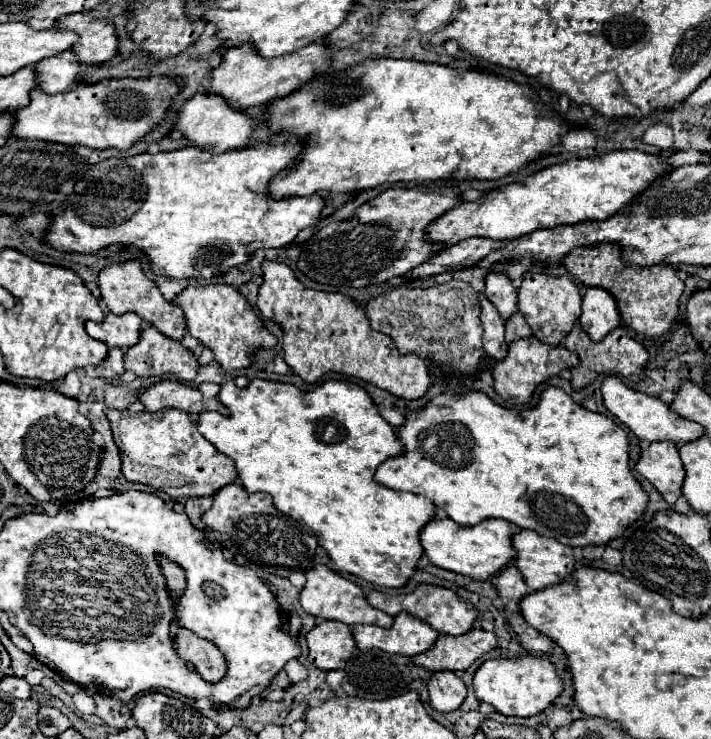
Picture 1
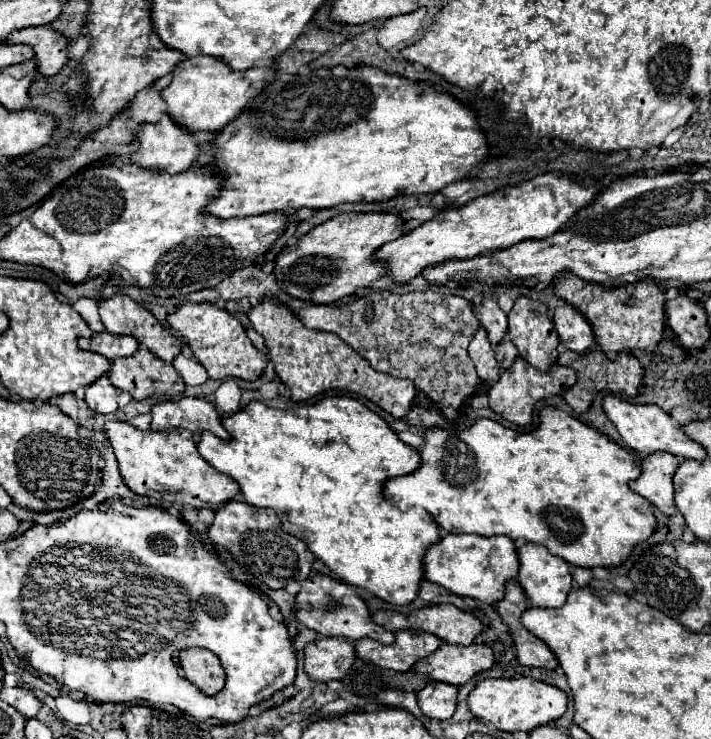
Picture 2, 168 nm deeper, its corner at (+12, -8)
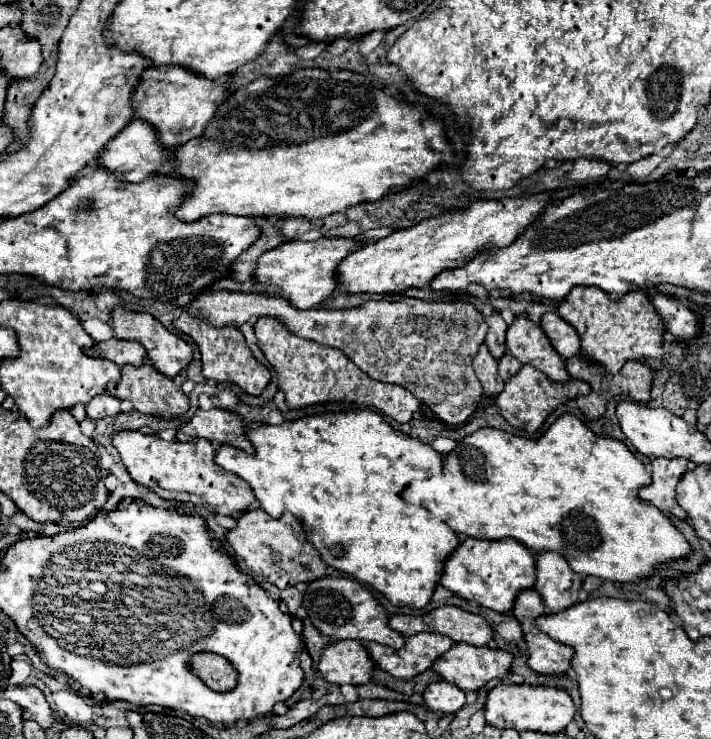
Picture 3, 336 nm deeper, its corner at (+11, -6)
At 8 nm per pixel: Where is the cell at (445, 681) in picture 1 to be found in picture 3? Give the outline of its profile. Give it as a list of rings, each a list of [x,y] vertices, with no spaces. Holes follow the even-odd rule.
[[[435,681],[423,693],[425,705],[437,713],[457,713],[465,705],[465,693],[447,681]]]

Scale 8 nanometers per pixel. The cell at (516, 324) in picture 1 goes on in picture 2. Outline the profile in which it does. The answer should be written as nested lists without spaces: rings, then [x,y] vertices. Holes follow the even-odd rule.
[[[502,339],[502,341],[494,347],[494,353],[496,353],[496,359],[498,359],[498,363],[500,363],[502,367],[510,367],[512,361],[514,361],[514,357],[518,355],[516,345],[514,345],[510,339]]]

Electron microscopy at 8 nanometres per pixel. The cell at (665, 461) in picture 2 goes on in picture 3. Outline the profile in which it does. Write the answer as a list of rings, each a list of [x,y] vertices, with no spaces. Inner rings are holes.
[[[663,457],[653,459],[651,463],[653,481],[651,485],[639,491],[639,497],[677,519],[687,519],[687,513],[675,501],[675,487],[683,477],[683,473],[687,473],[687,469],[689,461],[685,459],[663,459]]]

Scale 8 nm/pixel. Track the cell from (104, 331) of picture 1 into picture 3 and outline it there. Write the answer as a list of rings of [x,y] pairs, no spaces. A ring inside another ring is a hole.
[[[109,339],[109,341],[101,341],[95,343],[93,349],[87,351],[87,355],[93,357],[101,357],[101,359],[109,359],[113,363],[121,365],[135,365],[139,367],[145,361],[145,349],[141,343],[137,341],[121,341],[121,339]]]

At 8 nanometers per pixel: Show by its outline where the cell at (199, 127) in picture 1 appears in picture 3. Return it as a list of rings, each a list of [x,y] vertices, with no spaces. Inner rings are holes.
[[[131,119],[125,129],[121,129],[105,147],[103,153],[99,155],[99,165],[111,173],[117,175],[117,179],[121,181],[129,181],[129,183],[139,183],[145,177],[153,175],[153,171],[165,161],[165,149],[163,145],[159,145],[157,133],[153,127],[149,127],[149,123],[139,121],[139,119]]]

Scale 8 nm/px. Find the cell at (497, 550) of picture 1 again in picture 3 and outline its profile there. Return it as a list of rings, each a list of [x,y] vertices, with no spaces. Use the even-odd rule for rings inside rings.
[[[469,537],[445,561],[441,585],[463,599],[475,599],[481,607],[497,613],[509,613],[517,593],[535,585],[535,557],[529,549],[525,549],[525,545],[513,539],[481,541]]]

